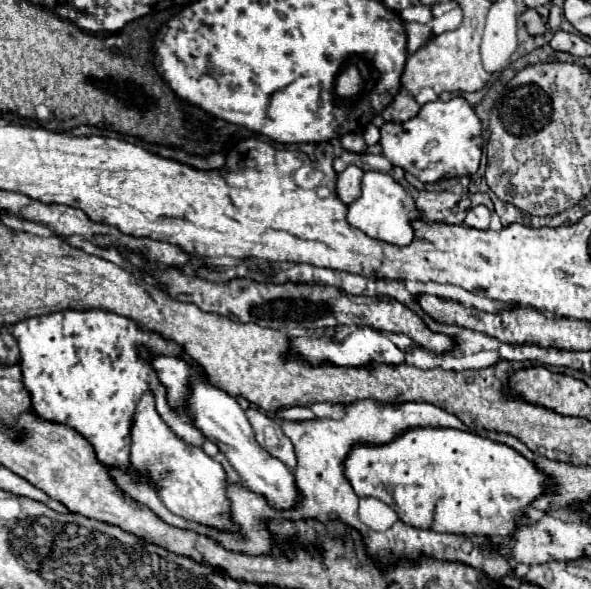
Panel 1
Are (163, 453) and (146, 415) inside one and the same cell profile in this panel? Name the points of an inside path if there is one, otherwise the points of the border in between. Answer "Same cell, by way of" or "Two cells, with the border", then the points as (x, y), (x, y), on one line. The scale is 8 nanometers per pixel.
Same cell, by way of (146, 431)

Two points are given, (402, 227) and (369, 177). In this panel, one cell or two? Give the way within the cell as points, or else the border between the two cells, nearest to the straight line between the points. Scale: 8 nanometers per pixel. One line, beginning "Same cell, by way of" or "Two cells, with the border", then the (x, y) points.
Same cell, by way of (381, 198)

